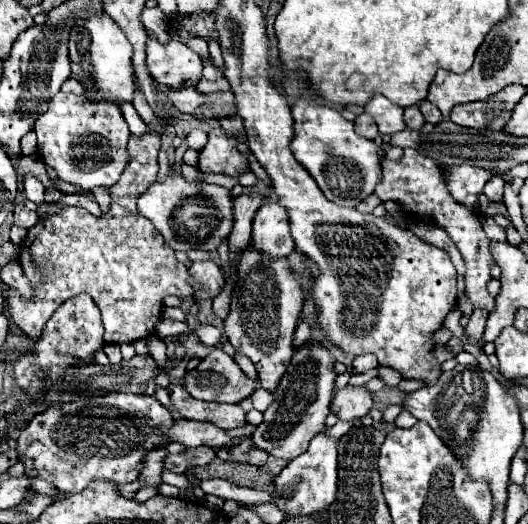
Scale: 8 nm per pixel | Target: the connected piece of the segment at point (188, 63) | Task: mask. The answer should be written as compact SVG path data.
M172 30L170 44L160 44L150 38L146 44L146 64L152 78L168 88L184 88L186 82L196 82L200 74L200 58Z

